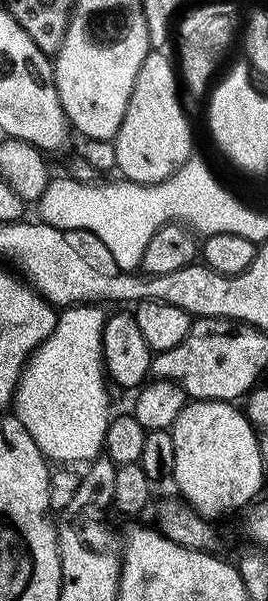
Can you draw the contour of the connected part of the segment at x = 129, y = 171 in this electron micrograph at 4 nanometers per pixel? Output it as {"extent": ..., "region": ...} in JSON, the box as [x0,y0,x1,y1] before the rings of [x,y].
{"extent":[112,52,192,182],"region":[[[166,52],[146,55],[140,72],[136,72],[136,84],[126,105],[124,120],[112,141],[116,148],[116,170],[128,182],[162,182],[172,176],[192,157],[190,150],[190,126],[186,114],[178,103],[180,78],[176,66],[170,63]]]}

